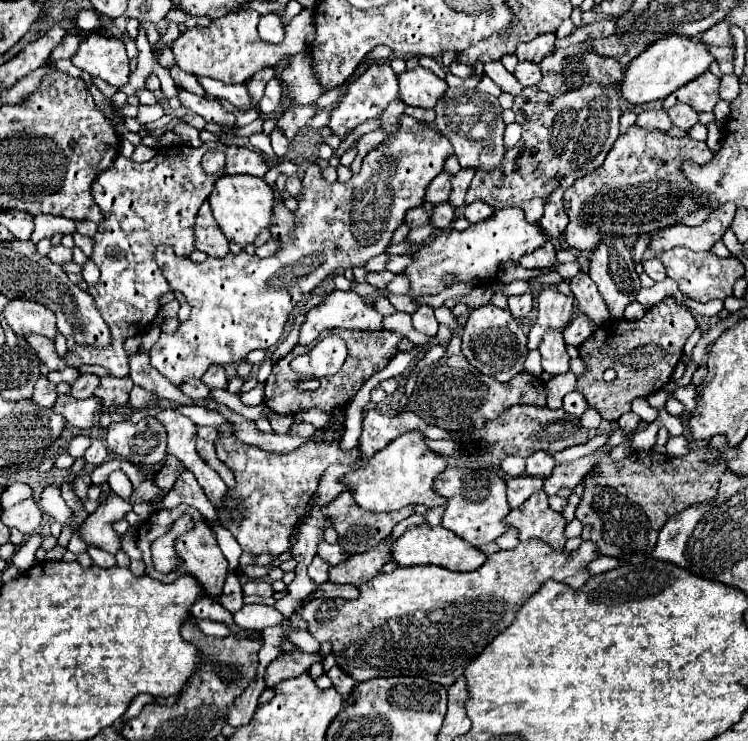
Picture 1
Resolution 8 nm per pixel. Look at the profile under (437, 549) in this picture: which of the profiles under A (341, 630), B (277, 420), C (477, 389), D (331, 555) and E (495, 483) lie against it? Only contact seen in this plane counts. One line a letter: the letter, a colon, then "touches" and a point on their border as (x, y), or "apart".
A: touches (444, 567)
B: apart
C: apart
D: apart
E: touches (460, 536)

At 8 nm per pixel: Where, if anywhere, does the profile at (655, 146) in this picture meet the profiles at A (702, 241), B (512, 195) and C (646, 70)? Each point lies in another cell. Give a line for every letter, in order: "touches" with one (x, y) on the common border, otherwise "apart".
A: touches (664, 227)
B: touches (598, 165)
C: apart

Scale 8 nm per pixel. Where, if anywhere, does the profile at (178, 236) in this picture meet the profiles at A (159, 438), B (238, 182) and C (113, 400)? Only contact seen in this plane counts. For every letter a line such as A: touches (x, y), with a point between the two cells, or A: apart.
A: apart
B: touches (244, 173)
C: touches (119, 377)

